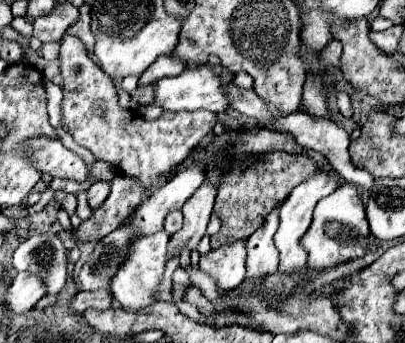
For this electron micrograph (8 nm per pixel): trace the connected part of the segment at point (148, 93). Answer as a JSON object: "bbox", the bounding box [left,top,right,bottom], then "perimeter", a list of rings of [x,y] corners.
{"bbox":[130,83,156,105],"perimeter":[[[150,83],[150,85],[144,85],[144,87],[136,87],[130,93],[132,101],[138,101],[140,105],[154,105],[154,87],[156,87],[156,83]]]}

